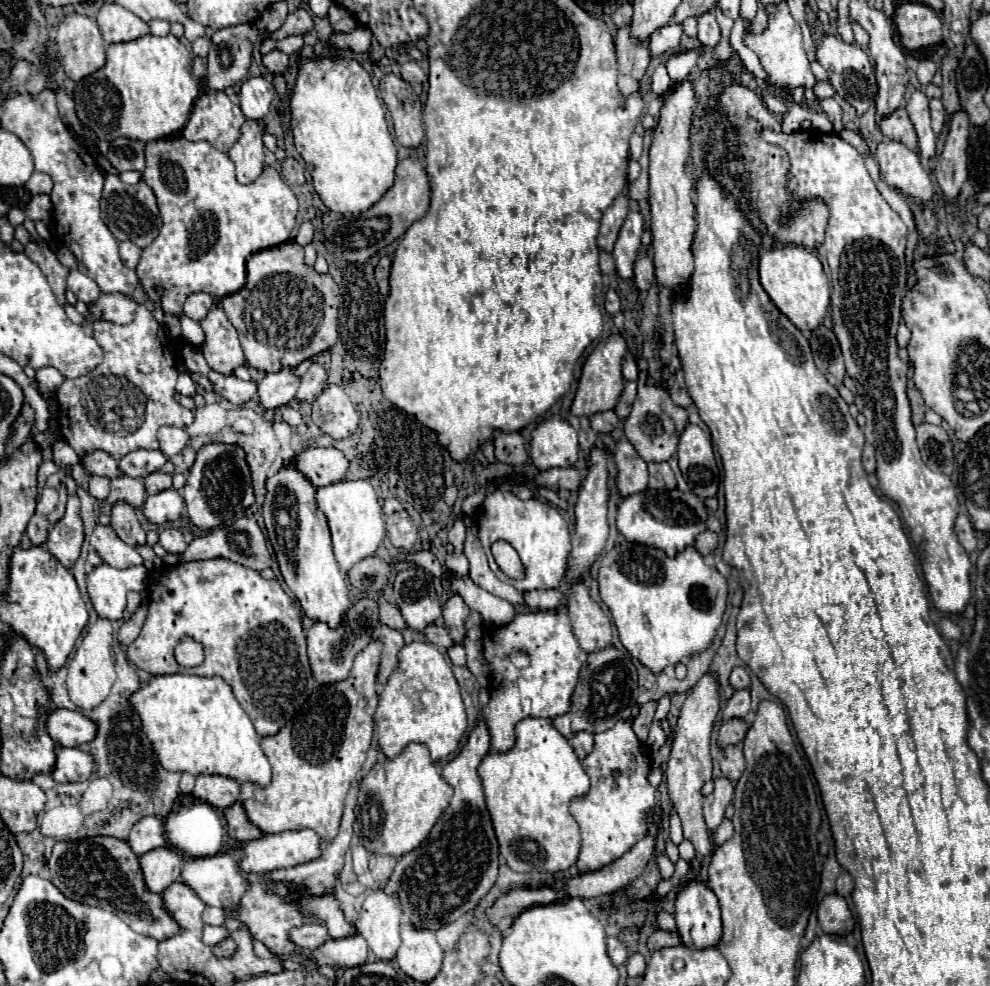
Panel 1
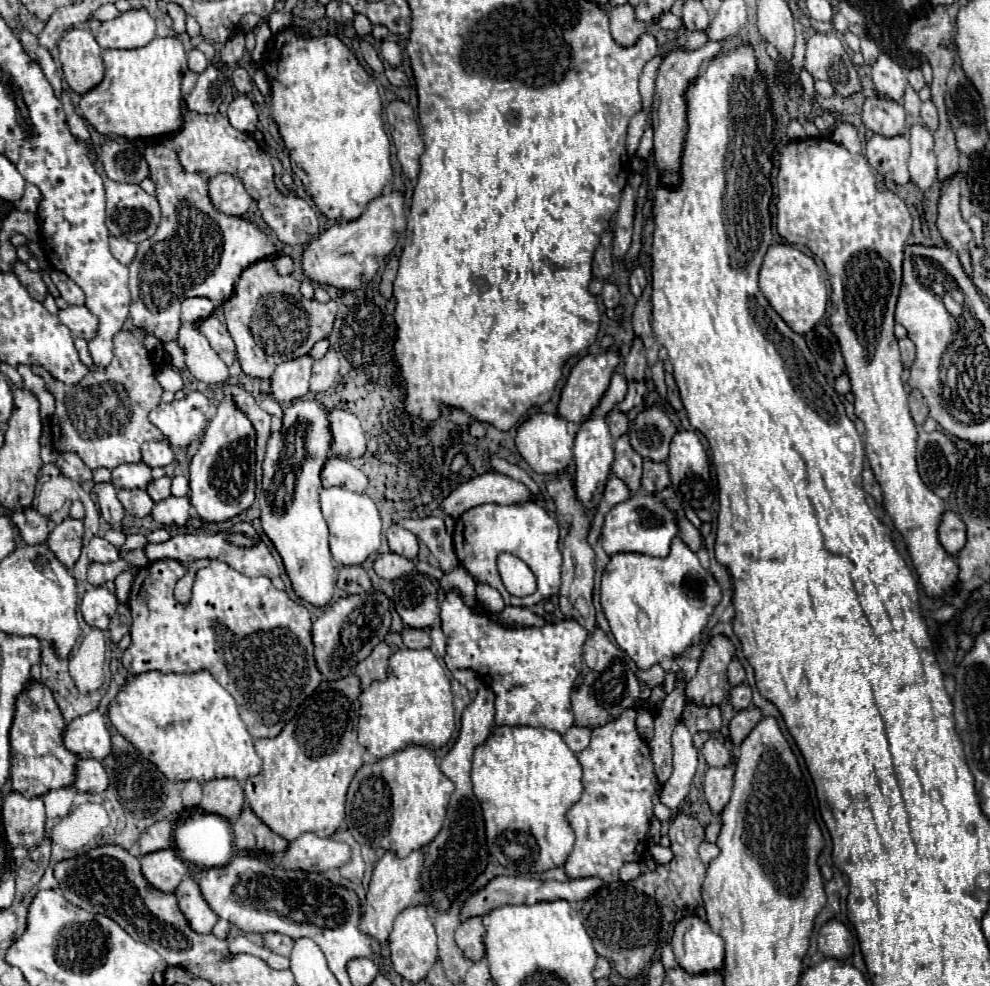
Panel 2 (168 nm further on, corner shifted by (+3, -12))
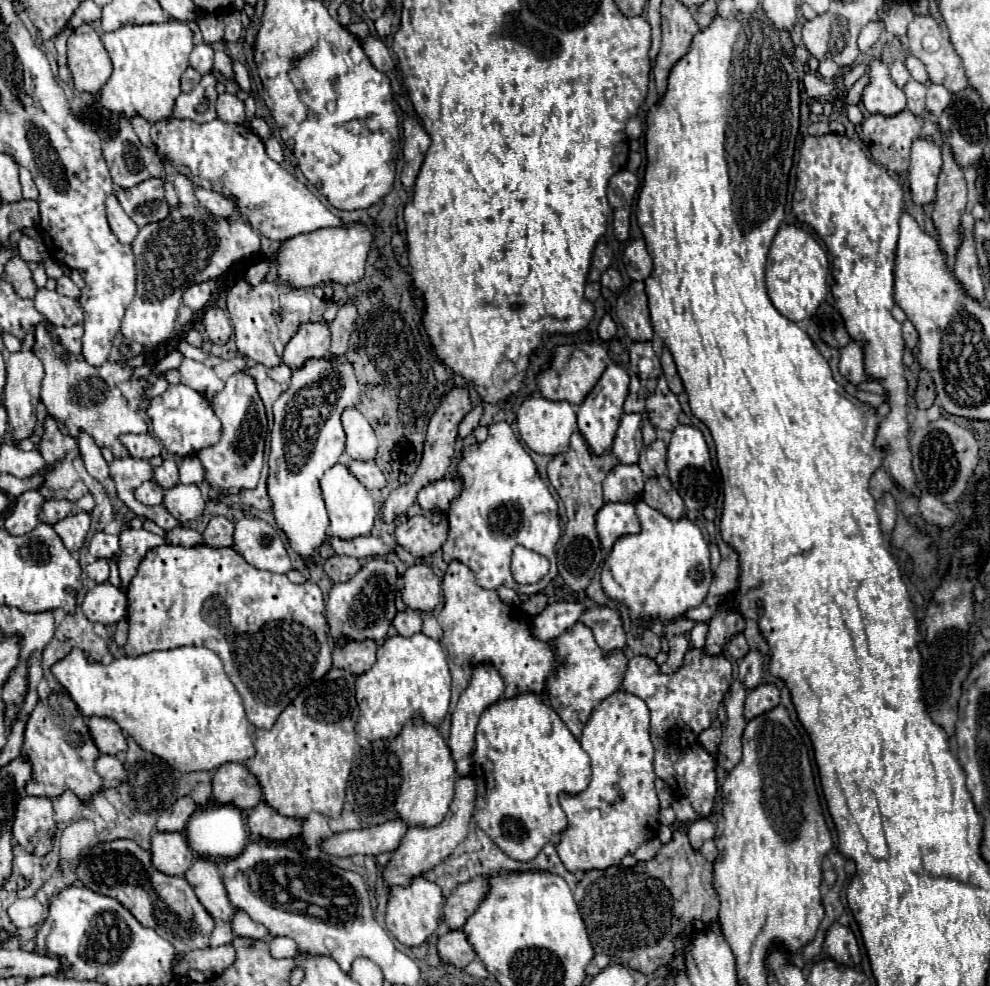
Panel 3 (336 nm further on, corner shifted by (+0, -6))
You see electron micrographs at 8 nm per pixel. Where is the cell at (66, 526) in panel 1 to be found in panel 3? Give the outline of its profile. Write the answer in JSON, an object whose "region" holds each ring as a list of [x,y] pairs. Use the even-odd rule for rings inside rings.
{"region":[[[78,510],[78,512],[74,512],[74,514],[70,514],[64,520],[54,524],[56,534],[62,538],[64,546],[70,552],[82,548],[86,534],[88,534],[88,528],[90,528],[90,514],[82,512],[82,510]]]}

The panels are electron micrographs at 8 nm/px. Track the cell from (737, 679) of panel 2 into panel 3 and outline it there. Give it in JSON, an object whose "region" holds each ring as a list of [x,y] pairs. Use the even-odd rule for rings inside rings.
{"region":[[[736,634],[736,638],[730,638],[728,644],[726,644],[726,652],[728,652],[728,656],[734,658],[734,660],[744,658],[744,656],[748,654],[748,650],[750,650],[750,648],[748,648],[748,642],[746,642],[744,634]]]}

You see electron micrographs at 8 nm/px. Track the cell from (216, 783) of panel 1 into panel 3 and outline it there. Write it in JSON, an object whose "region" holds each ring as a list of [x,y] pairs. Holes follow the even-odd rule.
{"region":[[[222,764],[212,780],[214,800],[220,804],[234,804],[242,810],[254,808],[262,800],[262,788],[254,774],[244,764]]]}

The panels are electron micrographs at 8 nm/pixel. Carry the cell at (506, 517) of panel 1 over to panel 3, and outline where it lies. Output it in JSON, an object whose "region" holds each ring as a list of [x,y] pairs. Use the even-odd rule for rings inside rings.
{"region":[[[508,422],[492,424],[484,442],[462,448],[458,478],[462,490],[448,508],[448,538],[442,546],[444,560],[466,564],[482,588],[508,586],[526,596],[544,590],[556,578],[556,542],[562,532],[558,504]],[[512,544],[520,544],[550,560],[550,570],[540,582],[524,586],[512,580]]]}

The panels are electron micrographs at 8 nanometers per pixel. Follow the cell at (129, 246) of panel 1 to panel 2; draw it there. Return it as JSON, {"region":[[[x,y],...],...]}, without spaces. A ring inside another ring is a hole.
{"region":[[[111,236],[109,238],[109,246],[111,246],[111,254],[125,266],[129,266],[137,254],[137,246],[125,238],[117,238],[117,236]]]}

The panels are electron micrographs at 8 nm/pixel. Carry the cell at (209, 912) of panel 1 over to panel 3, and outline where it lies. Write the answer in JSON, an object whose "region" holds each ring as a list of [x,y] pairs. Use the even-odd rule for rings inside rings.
{"region":[[[216,922],[216,928],[210,936],[210,948],[216,948],[216,946],[224,946],[228,942],[232,942],[234,934],[232,934],[232,928],[228,922]]]}

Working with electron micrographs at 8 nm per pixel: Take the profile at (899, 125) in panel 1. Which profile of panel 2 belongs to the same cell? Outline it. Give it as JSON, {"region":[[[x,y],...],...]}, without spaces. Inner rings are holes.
{"region":[[[867,98],[861,118],[865,128],[879,136],[903,136],[907,132],[907,114],[903,106],[887,98]]]}

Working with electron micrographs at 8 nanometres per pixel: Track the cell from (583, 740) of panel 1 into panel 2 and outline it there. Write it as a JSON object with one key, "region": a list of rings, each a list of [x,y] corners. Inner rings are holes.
{"region":[[[571,726],[565,734],[563,734],[563,740],[565,744],[575,752],[583,752],[587,746],[589,746],[589,734],[591,730],[589,728],[577,728],[577,726]]]}

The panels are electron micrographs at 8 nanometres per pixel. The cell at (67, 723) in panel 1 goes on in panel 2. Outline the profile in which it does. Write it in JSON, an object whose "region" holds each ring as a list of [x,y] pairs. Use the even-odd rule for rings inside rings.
{"region":[[[118,660],[110,662],[112,681],[99,704],[99,708],[95,712],[89,712],[85,716],[75,718],[65,728],[65,748],[69,748],[71,752],[77,752],[79,758],[103,760],[111,752],[111,740],[109,740],[105,715],[110,698],[115,698],[119,692],[118,685],[114,681],[118,665],[120,665]]]}

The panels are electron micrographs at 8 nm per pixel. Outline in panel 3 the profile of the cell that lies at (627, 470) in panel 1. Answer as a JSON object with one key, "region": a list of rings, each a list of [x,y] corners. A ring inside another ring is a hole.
{"region":[[[624,414],[620,426],[616,430],[616,438],[612,444],[612,452],[622,464],[638,462],[638,454],[642,446],[642,414]]]}

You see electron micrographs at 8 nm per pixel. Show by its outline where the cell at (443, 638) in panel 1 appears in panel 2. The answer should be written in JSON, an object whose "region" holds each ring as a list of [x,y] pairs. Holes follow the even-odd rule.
{"region":[[[405,628],[401,632],[403,642],[407,648],[429,648],[431,646],[431,638],[427,630],[415,630],[415,628]]]}

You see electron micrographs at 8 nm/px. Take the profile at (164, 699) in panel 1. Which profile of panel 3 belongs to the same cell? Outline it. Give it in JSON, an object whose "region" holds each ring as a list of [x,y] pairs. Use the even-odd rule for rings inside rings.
{"region":[[[182,646],[174,650],[148,652],[136,658],[122,656],[114,658],[110,664],[90,660],[88,654],[72,648],[68,656],[52,666],[52,676],[76,702],[82,716],[116,720],[118,726],[138,742],[140,748],[164,758],[180,772],[216,770],[226,762],[246,762],[254,756],[254,744],[250,738],[252,726],[244,714],[242,698],[226,676],[218,654],[208,648]]]}

